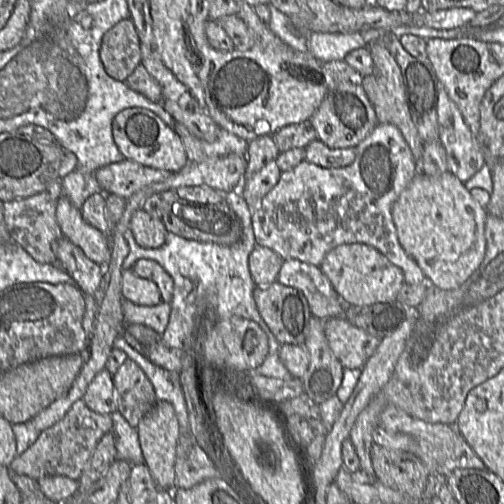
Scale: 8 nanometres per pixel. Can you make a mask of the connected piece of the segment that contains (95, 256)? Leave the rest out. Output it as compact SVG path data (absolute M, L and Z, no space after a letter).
M63 195L56 207L56 219L62 235L82 249L84 254L100 266L111 258L111 238L87 223L81 210L75 208Z

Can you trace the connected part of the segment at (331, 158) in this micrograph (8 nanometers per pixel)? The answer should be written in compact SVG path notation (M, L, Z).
M320 140L305 147L305 160L323 168L342 168L352 164L356 148L331 149Z

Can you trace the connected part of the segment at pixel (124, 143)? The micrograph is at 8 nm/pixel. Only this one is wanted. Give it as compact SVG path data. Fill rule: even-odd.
M134 107L120 111L112 121L112 134L119 151L127 160L171 173L179 172L189 163L178 134L147 109Z

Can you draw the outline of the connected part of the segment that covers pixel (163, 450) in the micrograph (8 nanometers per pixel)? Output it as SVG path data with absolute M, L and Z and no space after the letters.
M157 400L153 408L139 422L137 431L145 464L157 488L174 490L176 446L182 430L172 404L167 401Z

